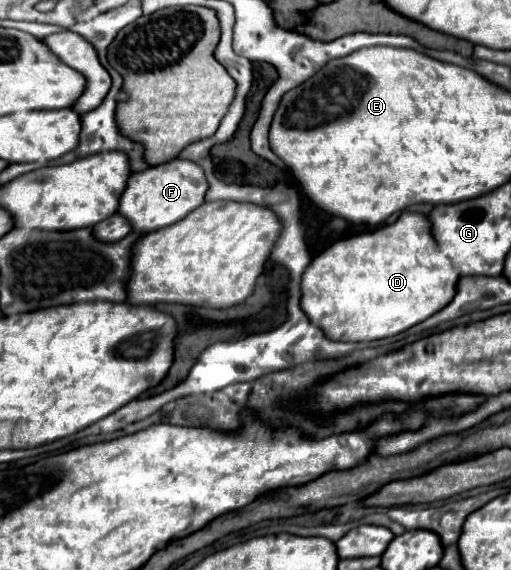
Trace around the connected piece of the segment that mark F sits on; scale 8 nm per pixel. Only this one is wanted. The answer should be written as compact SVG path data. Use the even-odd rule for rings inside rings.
M174 158L166 164L150 166L142 172L130 174L126 190L120 196L118 214L122 214L130 222L132 232L154 232L182 220L194 208L198 208L204 202L206 190L208 182L202 168L190 160Z

